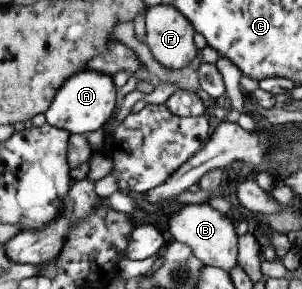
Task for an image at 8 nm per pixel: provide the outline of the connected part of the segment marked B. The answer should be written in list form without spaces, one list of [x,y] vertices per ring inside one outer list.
[[[207,202],[183,205],[181,209],[168,213],[161,225],[169,240],[189,245],[200,262],[211,267],[220,267],[228,273],[234,267],[239,267],[238,237],[234,228],[226,215],[222,215]]]

